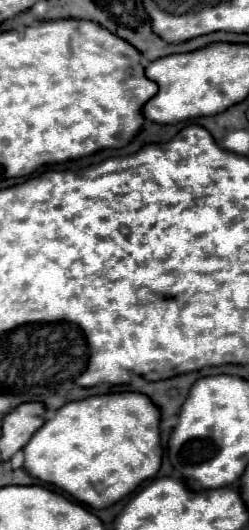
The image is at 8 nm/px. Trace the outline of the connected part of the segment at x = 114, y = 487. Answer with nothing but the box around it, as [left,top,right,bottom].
[23,393,161,509]

